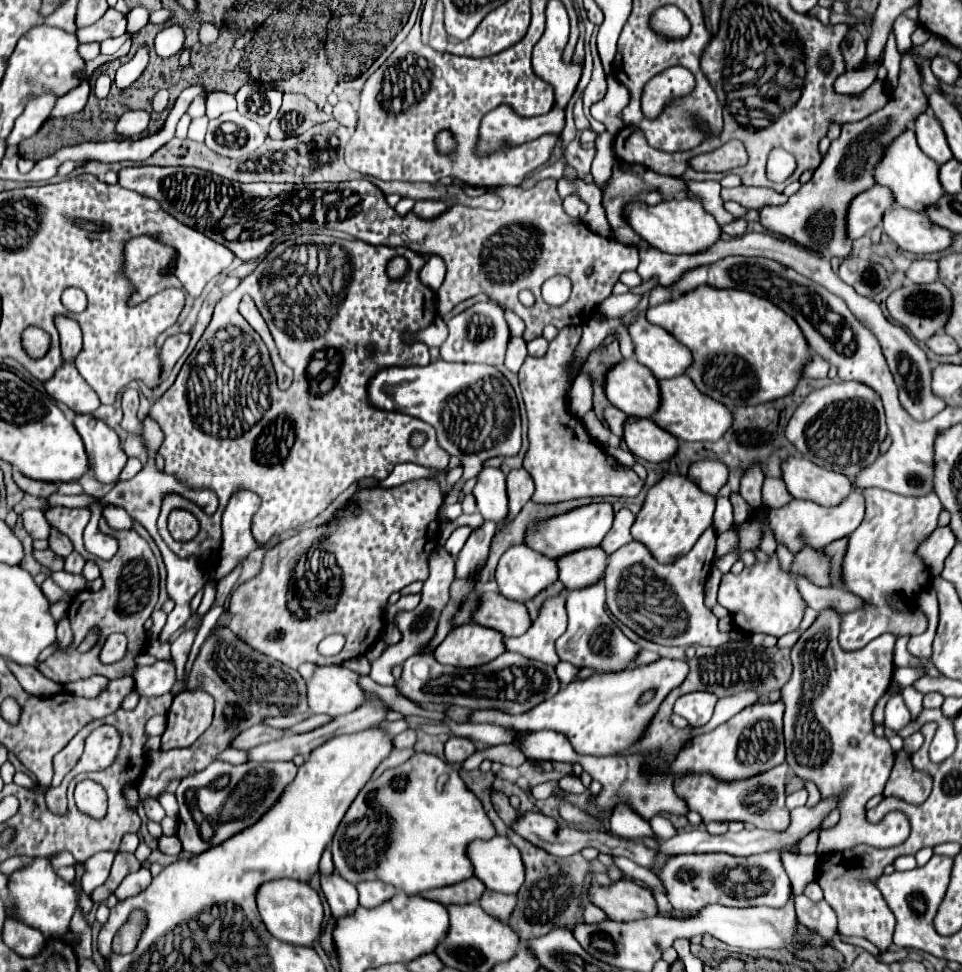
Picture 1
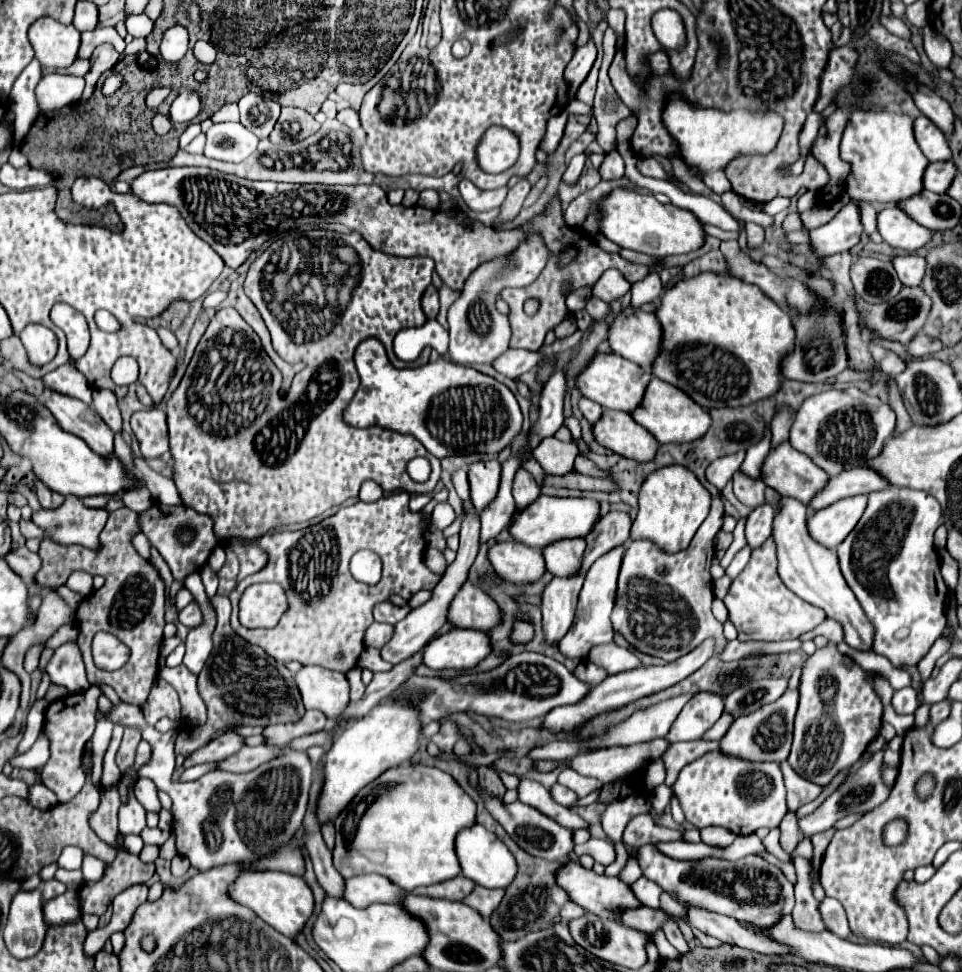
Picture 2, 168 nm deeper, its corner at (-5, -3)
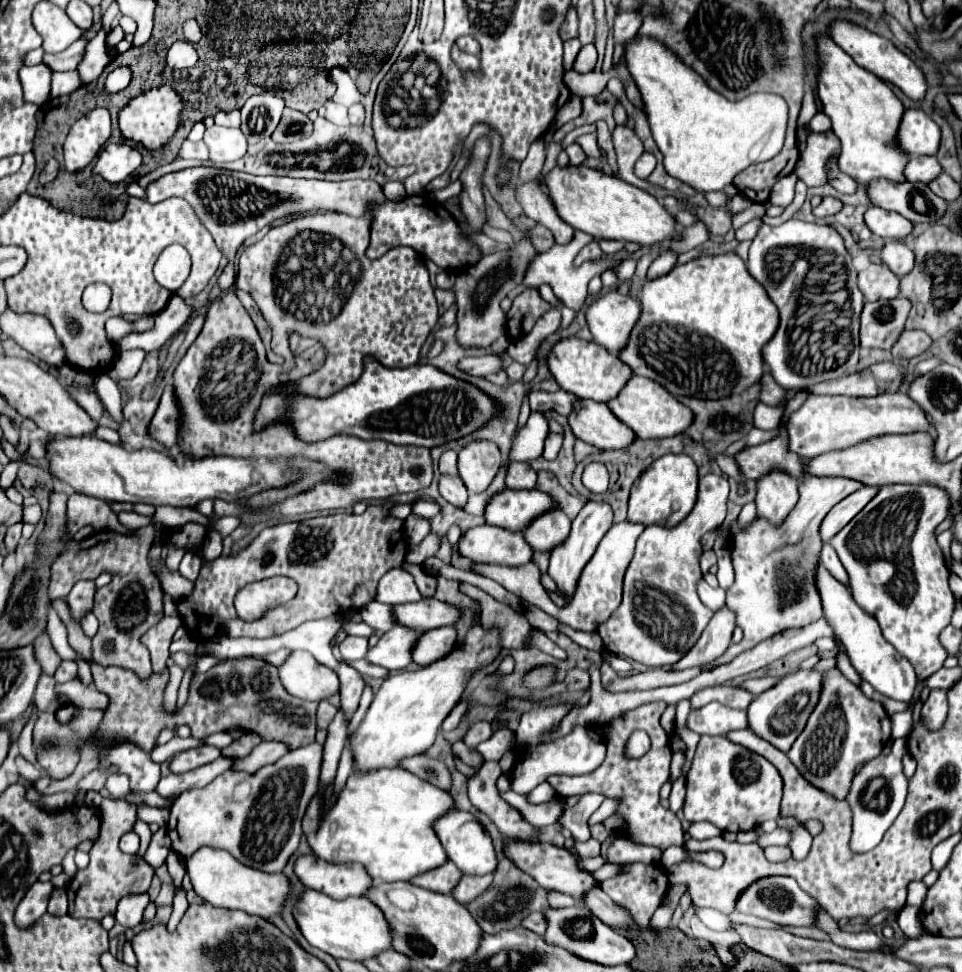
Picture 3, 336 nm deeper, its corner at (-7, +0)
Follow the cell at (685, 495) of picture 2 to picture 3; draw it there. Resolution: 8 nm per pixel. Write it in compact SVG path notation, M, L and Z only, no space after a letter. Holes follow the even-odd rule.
M669 453L653 461L653 465L639 477L631 489L627 521L643 525L673 527L689 515L697 497L697 465L685 453Z

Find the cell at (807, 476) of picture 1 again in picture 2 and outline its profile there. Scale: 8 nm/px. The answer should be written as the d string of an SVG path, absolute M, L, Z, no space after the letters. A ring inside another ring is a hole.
M783 442L777 450L769 452L761 468L761 480L779 494L795 498L807 506L813 500L813 494L825 488L829 474L813 464L809 456L793 450L789 442Z

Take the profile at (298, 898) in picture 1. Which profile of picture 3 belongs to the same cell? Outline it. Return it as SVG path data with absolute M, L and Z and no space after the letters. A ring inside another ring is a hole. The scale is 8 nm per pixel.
M201 847L199 851L195 851L195 855L187 857L183 863L195 893L213 907L241 909L245 913L269 919L271 915L279 913L279 909L283 907L285 895L289 891L289 881L285 879L283 873L271 875L271 873L251 869L239 863L229 851L223 851L223 849Z

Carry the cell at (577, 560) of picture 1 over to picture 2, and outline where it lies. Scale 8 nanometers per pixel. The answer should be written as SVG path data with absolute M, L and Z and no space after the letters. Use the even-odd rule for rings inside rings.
M575 538L575 540L561 540L555 544L545 546L543 550L547 570L553 576L567 576L577 574L581 570L581 558L585 556L585 540Z

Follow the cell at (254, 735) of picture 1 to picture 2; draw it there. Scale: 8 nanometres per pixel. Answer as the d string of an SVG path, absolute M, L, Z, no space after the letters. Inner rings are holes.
M225 732L219 738L211 740L207 746L195 750L187 760L185 760L185 768L195 766L195 764L203 764L203 762L221 762L229 756L233 756L237 750L241 750L245 746L245 738L237 732Z

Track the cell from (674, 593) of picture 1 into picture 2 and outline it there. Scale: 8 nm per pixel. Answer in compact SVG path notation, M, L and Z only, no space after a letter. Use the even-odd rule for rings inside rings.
M715 496L711 512L697 530L689 548L677 554L665 554L649 540L633 540L625 548L611 620L613 628L621 632L631 646L667 662L673 662L673 654L689 654L707 638L715 640L715 654L725 650L727 638L723 636L723 624L711 612L713 580L709 572L711 556L715 552L713 540L721 530L721 524L723 502L721 496ZM661 566L665 566L663 572Z

